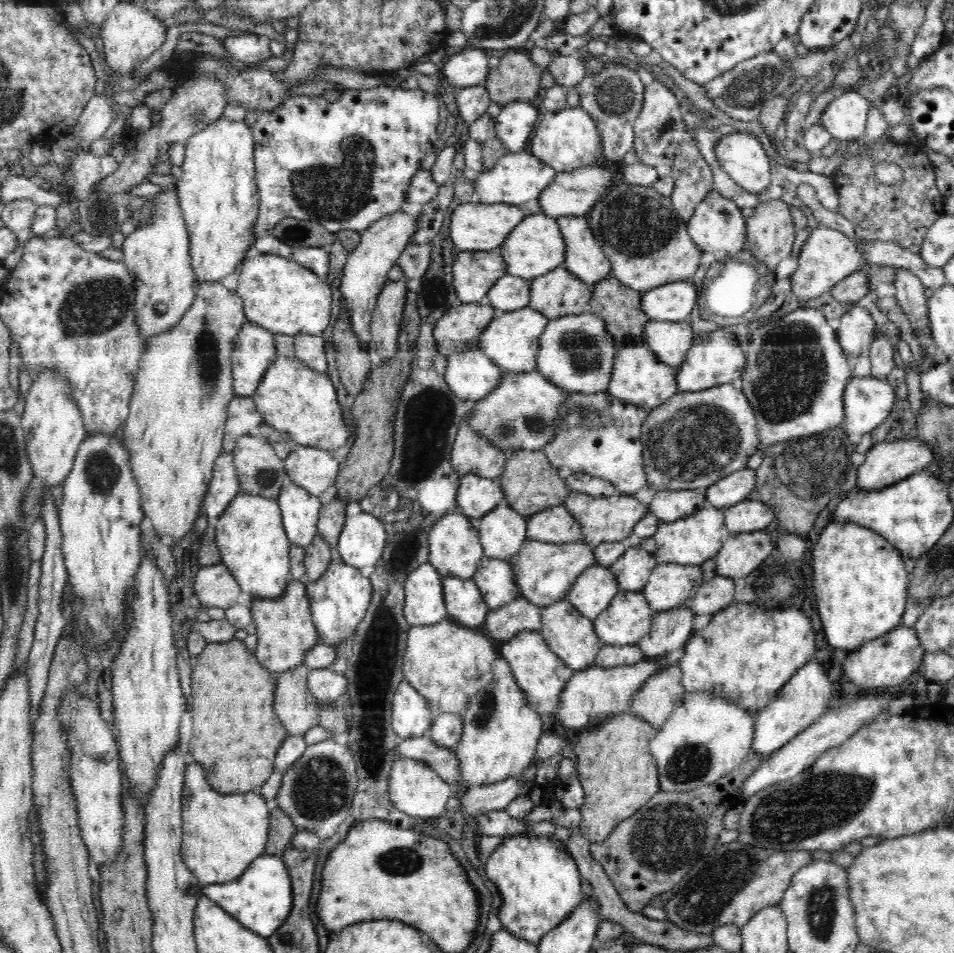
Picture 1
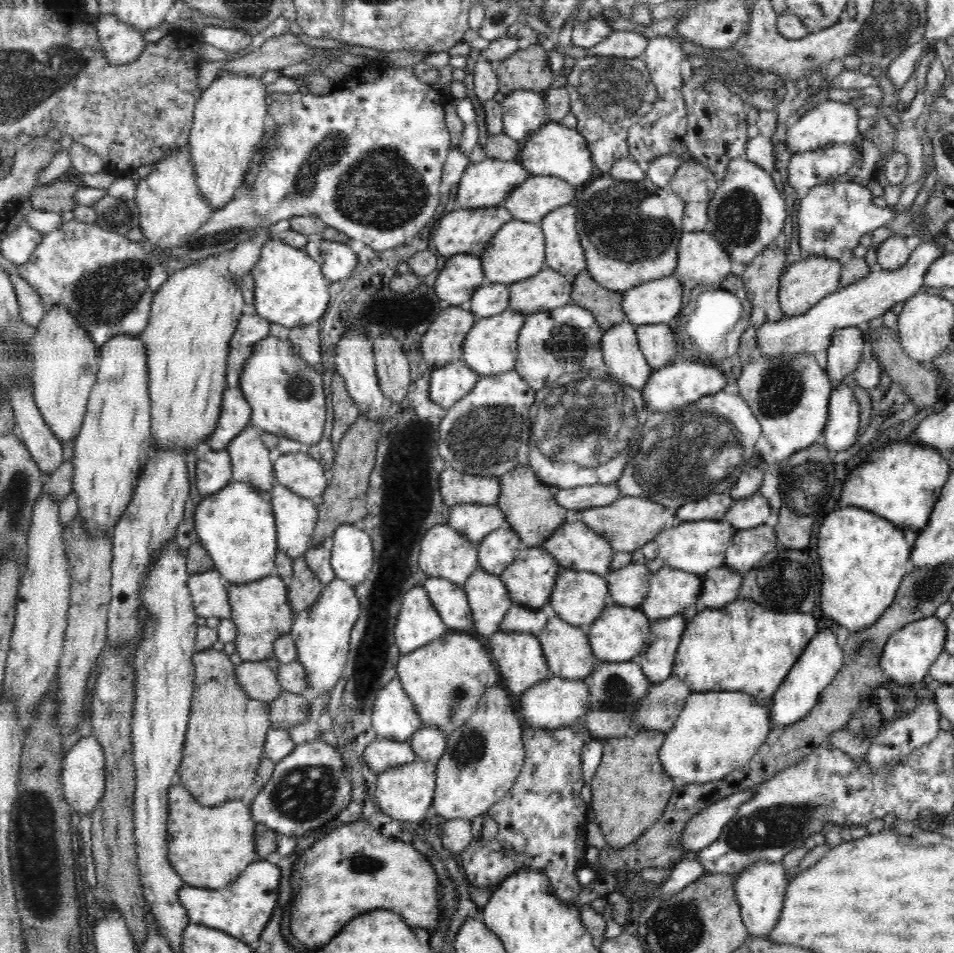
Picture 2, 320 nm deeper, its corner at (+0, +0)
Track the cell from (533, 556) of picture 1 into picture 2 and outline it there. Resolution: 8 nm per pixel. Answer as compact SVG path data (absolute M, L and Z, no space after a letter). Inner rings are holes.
M521 546L512 564L509 564L508 568L499 577L506 585L512 605L522 605L538 609L546 602L549 602L552 589L561 571L559 562L542 546Z

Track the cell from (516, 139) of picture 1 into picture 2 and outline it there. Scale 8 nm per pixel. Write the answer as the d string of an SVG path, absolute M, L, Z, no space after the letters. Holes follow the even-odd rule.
M512 91L505 95L501 107L503 132L517 141L528 138L548 122L541 91Z

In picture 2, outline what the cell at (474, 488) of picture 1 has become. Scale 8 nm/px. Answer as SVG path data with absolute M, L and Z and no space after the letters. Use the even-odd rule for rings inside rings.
M469 503L453 508L448 525L462 533L470 542L478 544L492 531L507 526L507 522L504 512L497 505Z

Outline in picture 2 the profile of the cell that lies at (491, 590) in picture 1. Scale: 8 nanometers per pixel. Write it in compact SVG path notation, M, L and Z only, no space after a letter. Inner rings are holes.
M479 568L462 587L472 611L474 630L482 636L500 631L500 623L512 604L499 575Z

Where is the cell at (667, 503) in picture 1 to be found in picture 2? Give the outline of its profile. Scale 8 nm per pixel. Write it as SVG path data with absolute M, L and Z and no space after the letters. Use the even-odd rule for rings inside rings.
M712 494L709 498L688 502L675 514L678 521L700 521L704 519L724 519L732 507L733 499L730 496Z

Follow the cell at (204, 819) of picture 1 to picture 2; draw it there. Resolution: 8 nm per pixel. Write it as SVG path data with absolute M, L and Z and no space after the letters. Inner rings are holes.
M174 786L168 789L168 861L174 871L180 875L184 884L194 887L204 887L206 889L223 889L232 884L242 874L242 870L258 861L256 850L254 850L255 839L255 820L250 816L251 810L248 804L242 800L232 800L222 806L206 808L194 802L194 798L184 790L182 786Z

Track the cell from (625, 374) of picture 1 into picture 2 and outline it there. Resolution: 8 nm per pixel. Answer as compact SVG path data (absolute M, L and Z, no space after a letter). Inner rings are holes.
M622 321L603 331L600 341L605 373L624 386L628 385L636 390L644 388L654 370L640 350L636 326Z

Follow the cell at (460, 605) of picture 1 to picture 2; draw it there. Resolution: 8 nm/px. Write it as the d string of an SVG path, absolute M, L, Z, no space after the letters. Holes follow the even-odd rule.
M428 577L422 585L447 628L458 631L473 626L472 611L461 585L442 577Z

